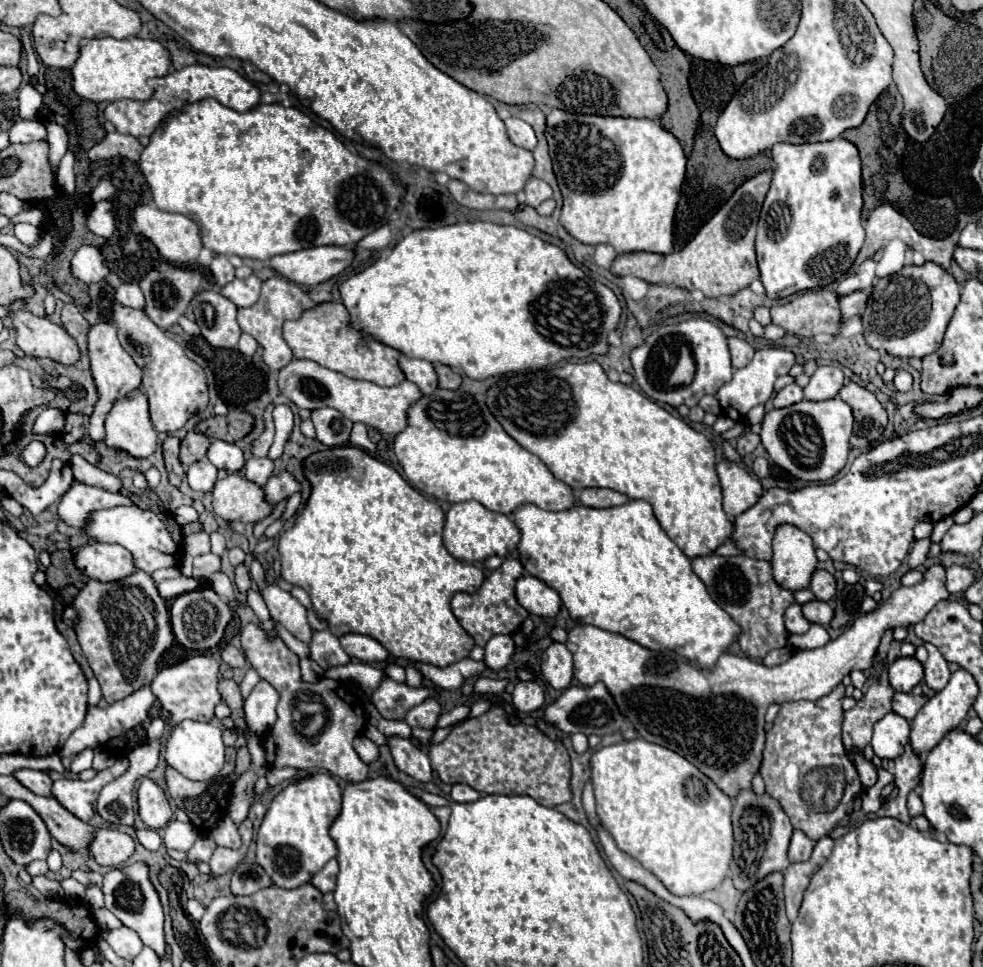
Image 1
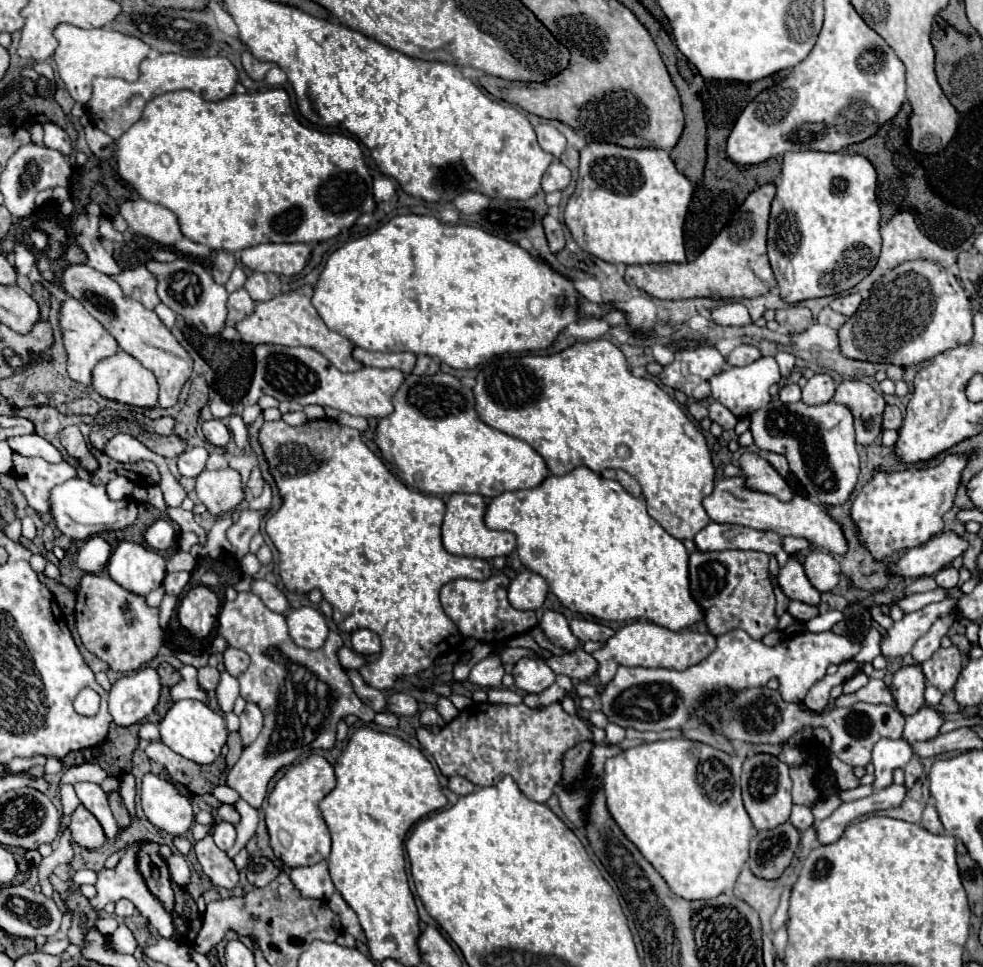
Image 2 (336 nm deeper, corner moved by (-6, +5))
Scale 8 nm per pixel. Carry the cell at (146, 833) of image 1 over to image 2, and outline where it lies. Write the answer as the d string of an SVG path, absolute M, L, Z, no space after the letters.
M172 854L167 859L167 867L169 867L169 873L171 873L173 881L177 881L179 885L187 885L189 883L189 865L187 865L183 855Z

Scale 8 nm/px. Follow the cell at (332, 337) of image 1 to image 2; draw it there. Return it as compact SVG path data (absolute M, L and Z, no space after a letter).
M303 285L297 291L281 293L281 295L273 297L271 301L257 303L253 315L249 315L241 323L237 323L237 331L241 333L241 339L251 343L251 345L261 345L261 343L285 345L285 347L305 345L305 347L313 347L321 355L325 355L339 371L357 371L357 369L361 369L361 363L353 359L351 341L345 339L343 335L331 331L323 323L323 319L319 317L319 313L315 311L315 307L311 303L311 297L313 297L313 287Z

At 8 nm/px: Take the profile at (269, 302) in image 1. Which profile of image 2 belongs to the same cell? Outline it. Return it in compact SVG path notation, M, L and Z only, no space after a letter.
M239 289L235 293L229 295L229 317L227 317L227 325L237 325L239 321L243 321L245 317L249 317L255 309L255 301L249 297L249 293L245 289Z

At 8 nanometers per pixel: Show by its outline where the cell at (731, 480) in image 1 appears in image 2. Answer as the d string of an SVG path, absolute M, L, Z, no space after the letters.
M743 475L723 477L715 485L715 491L703 501L703 507L705 507L707 515L717 523L735 523L735 525L745 525L745 527L759 529L759 531L763 531L763 529L775 531L781 537L787 537L787 535L803 537L813 547L821 547L821 549L827 549L831 553L845 553L847 551L847 543L845 543L841 527L827 515L827 511L821 503L813 503L813 501L799 497L799 495L793 497L791 503L783 503L775 495L747 489Z

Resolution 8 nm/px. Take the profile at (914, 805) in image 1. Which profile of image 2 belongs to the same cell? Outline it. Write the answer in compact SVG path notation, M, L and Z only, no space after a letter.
M929 801L927 803L927 807L925 807L925 811L923 811L923 821L921 821L921 825L927 829L927 831L931 831L931 833L943 833L943 825L941 825L941 821L939 821L939 817L937 817L937 811L935 811L935 805L933 805L933 801Z

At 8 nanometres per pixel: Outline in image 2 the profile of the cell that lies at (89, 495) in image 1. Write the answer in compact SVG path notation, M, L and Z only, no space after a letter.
M13 455L13 477L17 479L17 487L29 501L29 505L37 513L49 513L51 511L51 489L65 483L67 479L77 477L75 467L71 467L67 461L59 465L45 463L37 457L23 457Z

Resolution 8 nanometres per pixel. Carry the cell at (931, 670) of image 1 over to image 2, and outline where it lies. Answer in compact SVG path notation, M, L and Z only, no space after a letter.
M957 647L939 649L921 667L923 667L927 683L931 683L939 691L947 693L953 689L959 673L961 673L961 655L959 655Z

